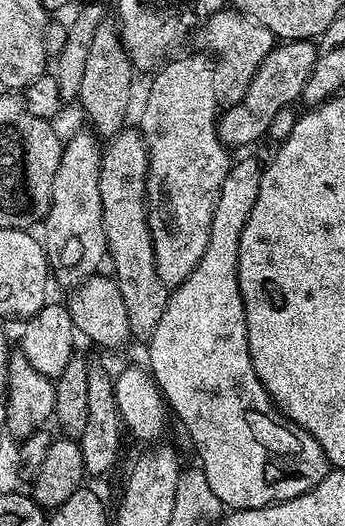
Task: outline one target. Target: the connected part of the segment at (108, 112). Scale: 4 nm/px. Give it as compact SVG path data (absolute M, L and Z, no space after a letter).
M105 19L93 34L93 43L89 47L89 59L85 59L85 72L81 79L81 91L77 102L78 108L83 108L84 115L91 119L91 127L100 138L110 139L128 124L131 84L135 81L131 64L133 58L123 45L123 38L116 22Z

